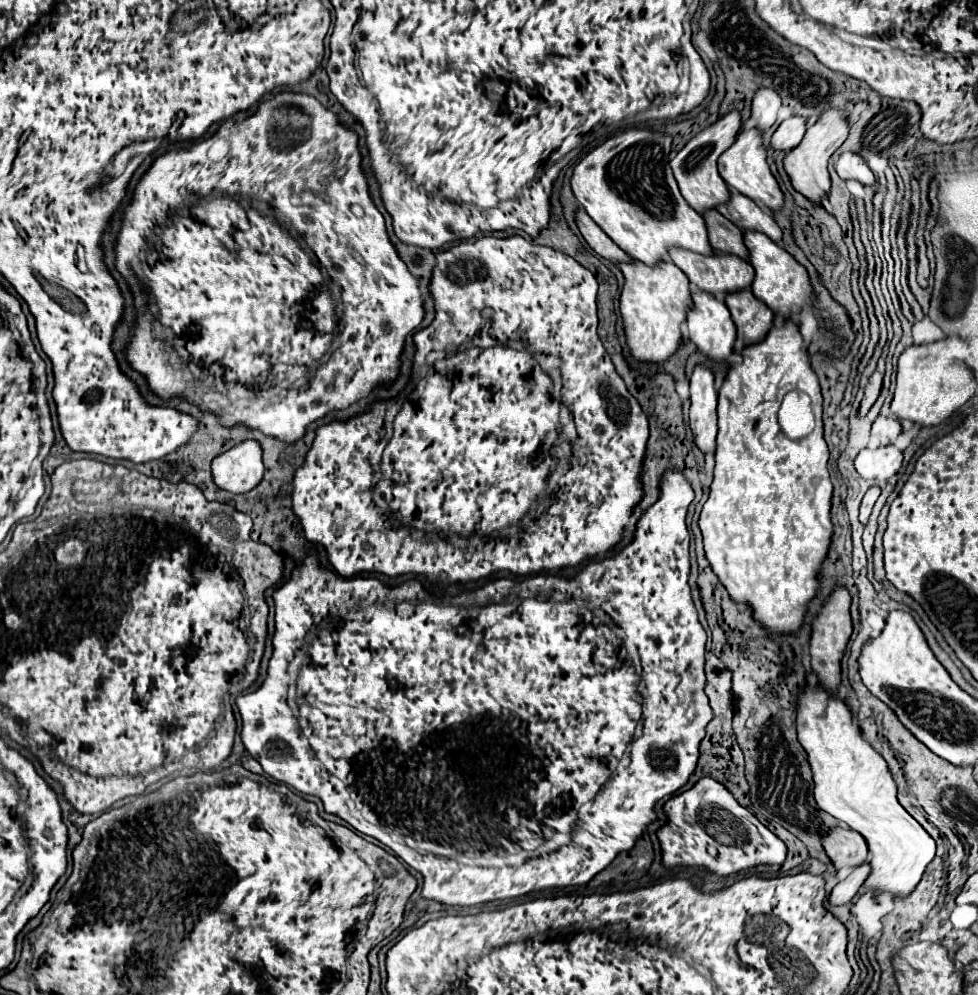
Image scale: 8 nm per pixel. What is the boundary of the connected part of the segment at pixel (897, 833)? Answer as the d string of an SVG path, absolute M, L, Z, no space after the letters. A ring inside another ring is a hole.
M804 684L796 708L798 742L808 754L816 804L860 832L868 844L872 874L866 886L878 892L908 896L932 862L936 842L896 800L896 782L884 758L864 740L848 704L826 692L822 684Z

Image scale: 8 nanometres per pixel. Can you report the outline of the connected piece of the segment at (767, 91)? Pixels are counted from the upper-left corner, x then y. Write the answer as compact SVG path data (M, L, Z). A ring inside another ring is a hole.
M758 88L754 98L752 98L752 118L756 122L756 128L760 132L766 132L778 116L782 102L776 90L772 88Z

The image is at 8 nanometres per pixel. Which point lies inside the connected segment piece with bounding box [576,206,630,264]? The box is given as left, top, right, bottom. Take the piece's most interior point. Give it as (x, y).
(597, 240)

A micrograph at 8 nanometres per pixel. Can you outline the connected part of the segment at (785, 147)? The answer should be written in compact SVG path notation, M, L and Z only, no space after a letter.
M790 116L774 132L774 136L772 136L772 148L788 152L790 148L794 148L794 146L800 144L800 140L804 138L804 134L806 134L806 120L798 118L798 116Z

